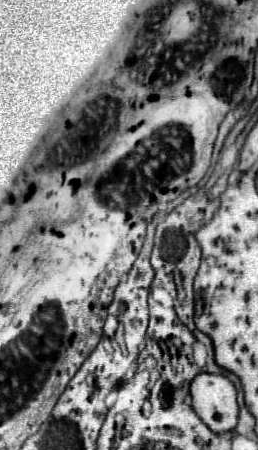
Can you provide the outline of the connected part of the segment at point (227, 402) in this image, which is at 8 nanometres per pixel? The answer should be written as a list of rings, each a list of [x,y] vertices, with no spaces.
[[[199,373],[191,383],[193,411],[215,433],[233,431],[237,425],[237,391],[225,375]]]

